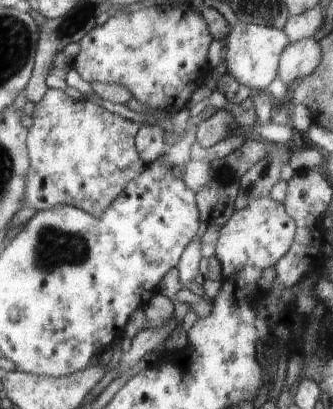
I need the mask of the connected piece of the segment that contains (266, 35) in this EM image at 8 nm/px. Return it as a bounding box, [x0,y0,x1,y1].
[225,22,291,91]

